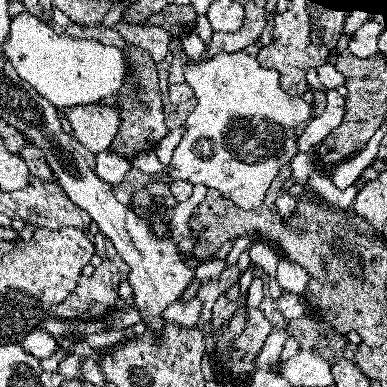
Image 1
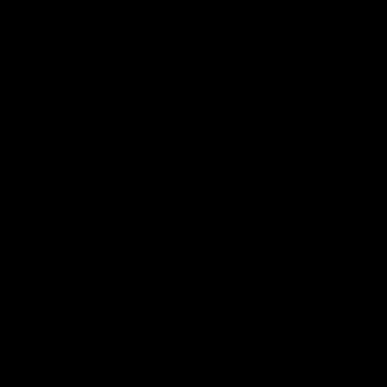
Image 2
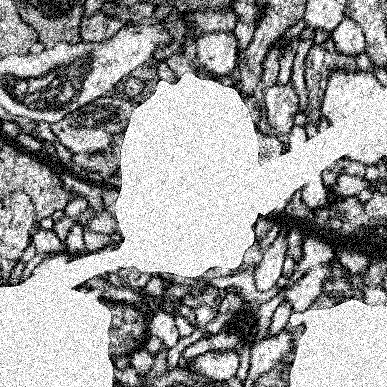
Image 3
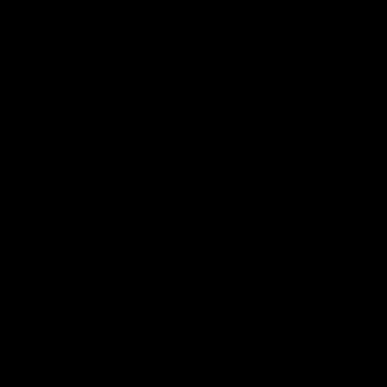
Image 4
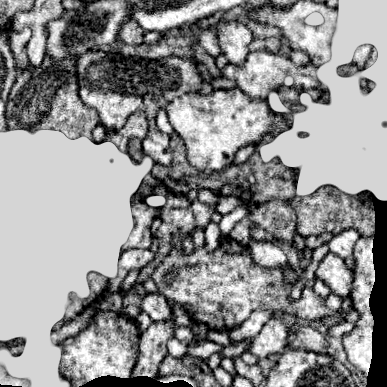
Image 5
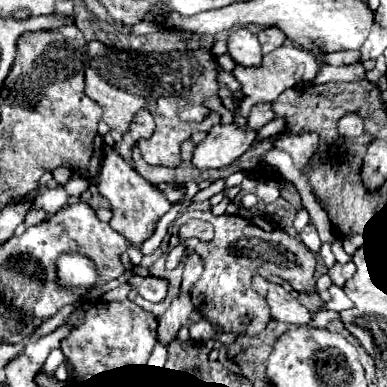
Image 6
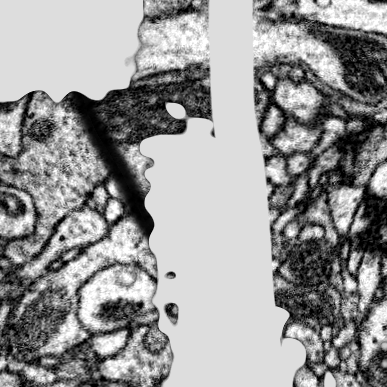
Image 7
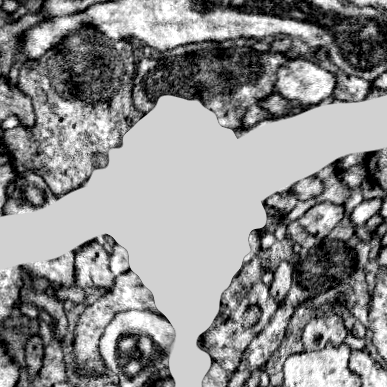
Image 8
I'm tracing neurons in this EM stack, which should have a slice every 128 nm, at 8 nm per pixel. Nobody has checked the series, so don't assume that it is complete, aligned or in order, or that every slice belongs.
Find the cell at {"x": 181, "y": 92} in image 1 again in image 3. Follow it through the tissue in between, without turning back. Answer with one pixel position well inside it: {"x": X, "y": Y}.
{"x": 133, "y": 87}

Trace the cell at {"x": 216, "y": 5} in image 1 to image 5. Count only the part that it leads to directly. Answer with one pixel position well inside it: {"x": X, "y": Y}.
{"x": 234, "y": 37}

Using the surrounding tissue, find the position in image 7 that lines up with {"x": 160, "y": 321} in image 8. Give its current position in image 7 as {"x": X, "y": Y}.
{"x": 141, "y": 275}

